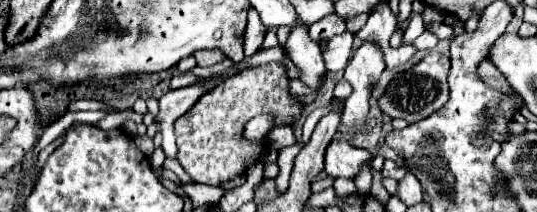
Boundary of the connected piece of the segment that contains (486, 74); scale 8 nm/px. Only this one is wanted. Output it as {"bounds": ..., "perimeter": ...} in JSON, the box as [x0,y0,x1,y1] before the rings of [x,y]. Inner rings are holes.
{"bounds":[479,60,513,94],"perimeter":[[[483,60],[479,64],[479,76],[483,78],[483,82],[487,82],[489,86],[493,86],[495,90],[501,90],[503,94],[513,94],[509,82],[501,76],[501,72],[489,60]]]}

